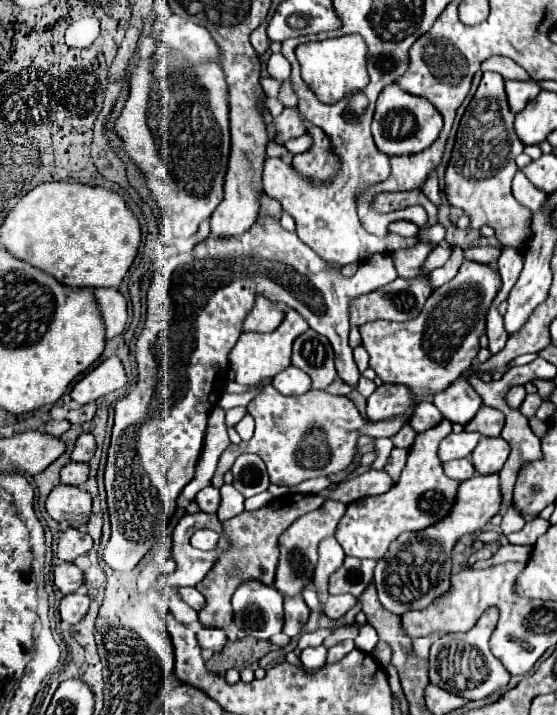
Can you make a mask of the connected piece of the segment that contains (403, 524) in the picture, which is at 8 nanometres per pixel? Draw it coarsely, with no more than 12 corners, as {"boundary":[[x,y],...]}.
{"boundary":[[443,419],[417,433],[399,481],[347,505],[337,525],[345,555],[381,559],[403,531],[453,507],[443,473]]}

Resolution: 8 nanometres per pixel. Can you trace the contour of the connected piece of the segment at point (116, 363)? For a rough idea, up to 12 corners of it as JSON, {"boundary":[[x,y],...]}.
{"boundary":[[113,355],[75,383],[71,399],[85,405],[125,387]]}

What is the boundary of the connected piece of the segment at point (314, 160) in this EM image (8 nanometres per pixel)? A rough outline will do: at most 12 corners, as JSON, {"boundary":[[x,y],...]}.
{"boundary":[[307,127],[313,145],[292,165],[313,181],[337,173],[337,157],[319,127]]}

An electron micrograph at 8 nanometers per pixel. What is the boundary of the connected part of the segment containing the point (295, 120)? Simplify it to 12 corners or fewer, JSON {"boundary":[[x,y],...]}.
{"boundary":[[297,109],[273,119],[271,141],[285,145],[305,135],[307,123]]}

